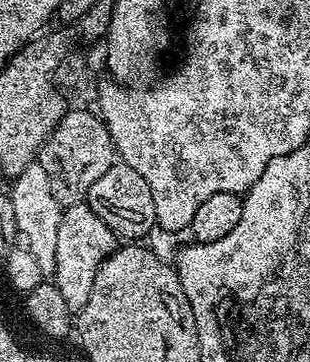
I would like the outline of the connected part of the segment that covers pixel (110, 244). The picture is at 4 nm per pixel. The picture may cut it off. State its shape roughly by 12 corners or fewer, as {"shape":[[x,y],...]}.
{"shape":[[84,203],[63,208],[52,284],[88,303],[119,238]]}

